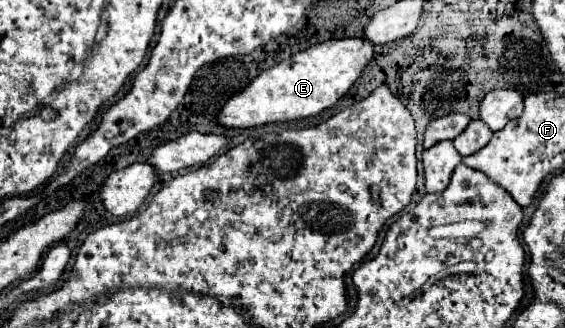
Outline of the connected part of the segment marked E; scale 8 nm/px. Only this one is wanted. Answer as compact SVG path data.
M331 39L293 55L287 61L257 75L241 93L231 97L217 121L225 127L255 127L275 121L295 121L333 107L359 79L373 59L373 45L367 39Z

